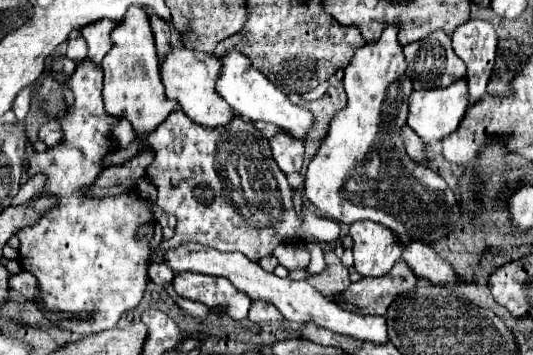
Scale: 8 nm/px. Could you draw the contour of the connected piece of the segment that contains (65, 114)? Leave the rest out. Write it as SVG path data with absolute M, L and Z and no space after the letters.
M88 59L80 61L76 65L76 71L70 77L68 87L74 93L74 103L70 107L64 99L64 87L58 81L54 81L52 75L48 75L36 91L44 111L52 117L62 119L64 137L58 145L46 149L42 155L30 155L28 177L34 177L36 173L44 173L46 185L34 197L40 197L40 195L54 197L56 205L44 211L32 227L20 229L16 237L20 239L18 253L20 253L20 263L24 271L32 273L40 283L40 291L42 291L40 301L52 311L92 311L92 317L88 321L62 321L64 329L76 331L76 327L80 327L84 335L90 335L104 329L112 329L118 323L122 313L134 309L140 303L148 285L146 263L150 265L152 249L146 239L138 239L138 229L146 225L154 225L154 213L152 213L152 203L140 197L140 193L136 191L112 195L112 197L88 197L86 193L82 193L82 189L90 187L98 179L102 169L106 167L104 157L118 149L112 137L112 125L116 125L118 119L106 115L102 107L102 69L98 63L92 63Z

